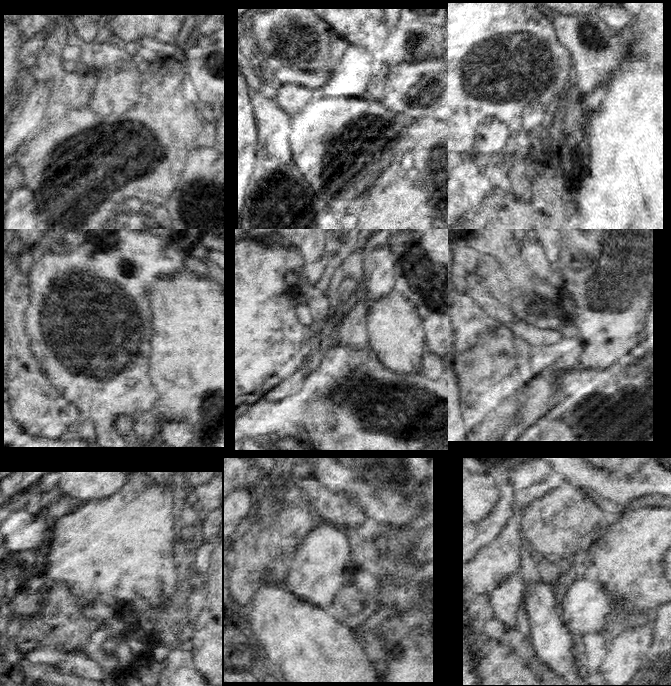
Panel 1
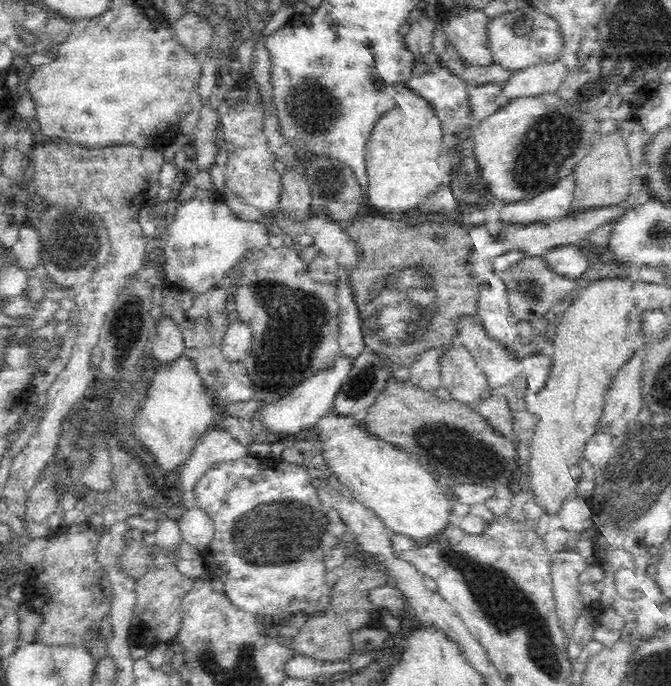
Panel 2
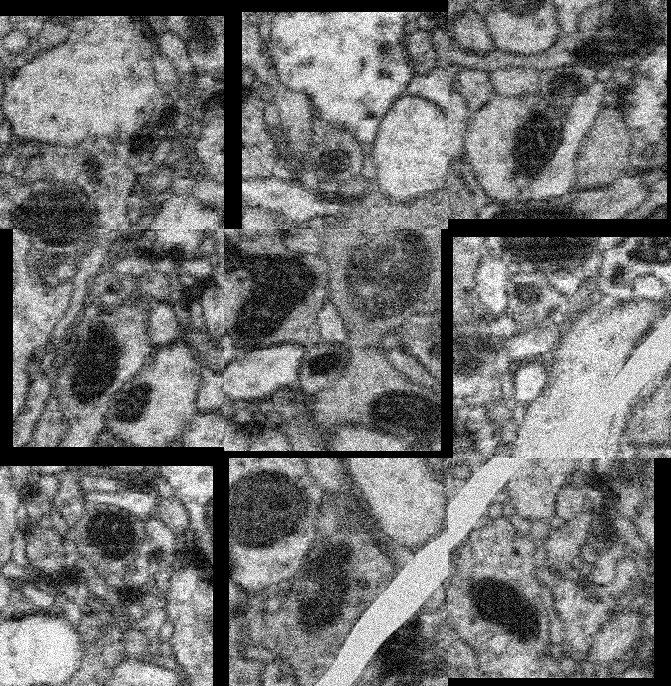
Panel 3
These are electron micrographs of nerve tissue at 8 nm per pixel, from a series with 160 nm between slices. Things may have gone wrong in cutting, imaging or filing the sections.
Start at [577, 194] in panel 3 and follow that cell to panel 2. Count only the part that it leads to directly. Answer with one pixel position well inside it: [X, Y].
[488, 240]

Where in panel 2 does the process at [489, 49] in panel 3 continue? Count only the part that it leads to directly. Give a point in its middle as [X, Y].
[467, 32]

